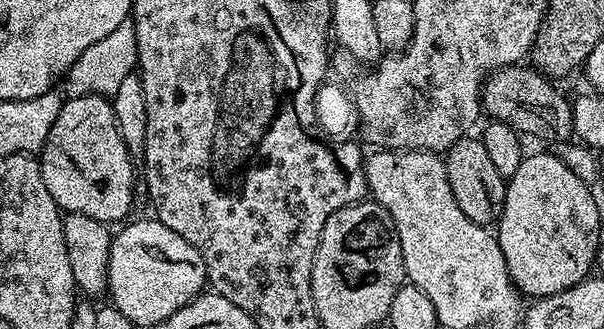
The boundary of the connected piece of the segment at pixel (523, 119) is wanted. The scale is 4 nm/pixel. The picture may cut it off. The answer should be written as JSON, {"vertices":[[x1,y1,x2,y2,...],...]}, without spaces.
{"vertices":[[507,66,486,77,480,89,480,104,487,117,512,126,519,134,536,134,544,142,570,140,574,136,574,110,551,81,533,67]]}

